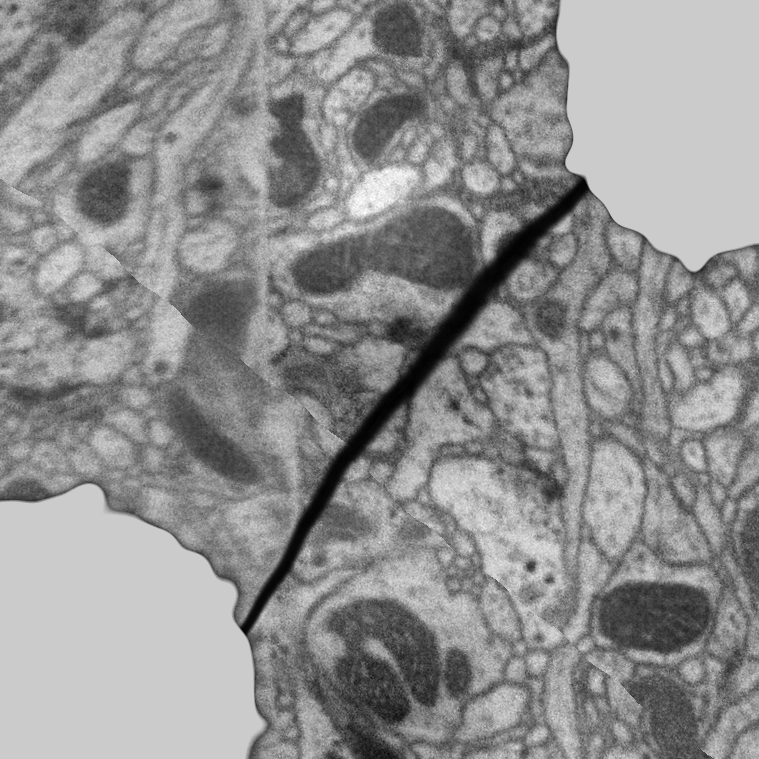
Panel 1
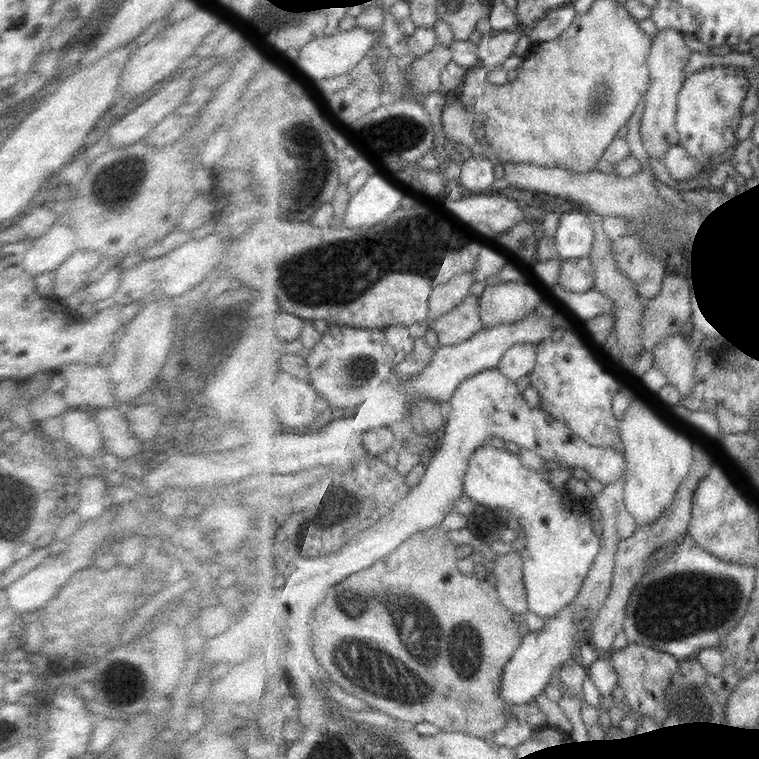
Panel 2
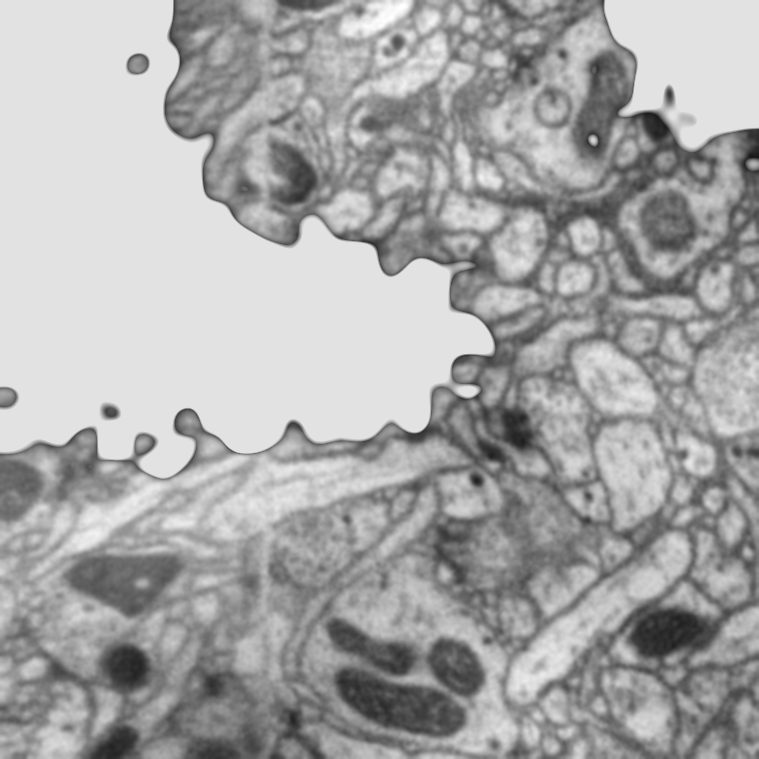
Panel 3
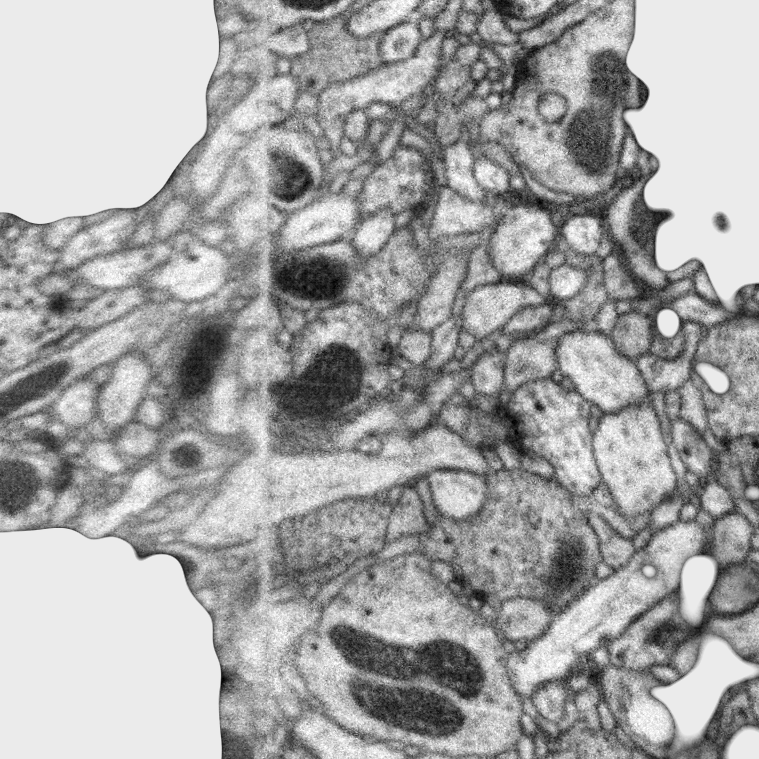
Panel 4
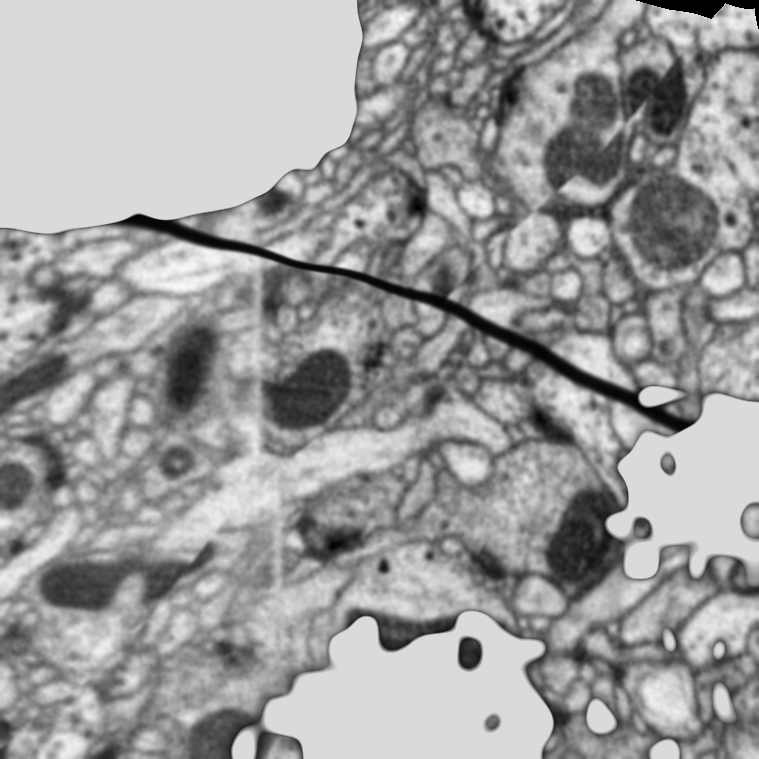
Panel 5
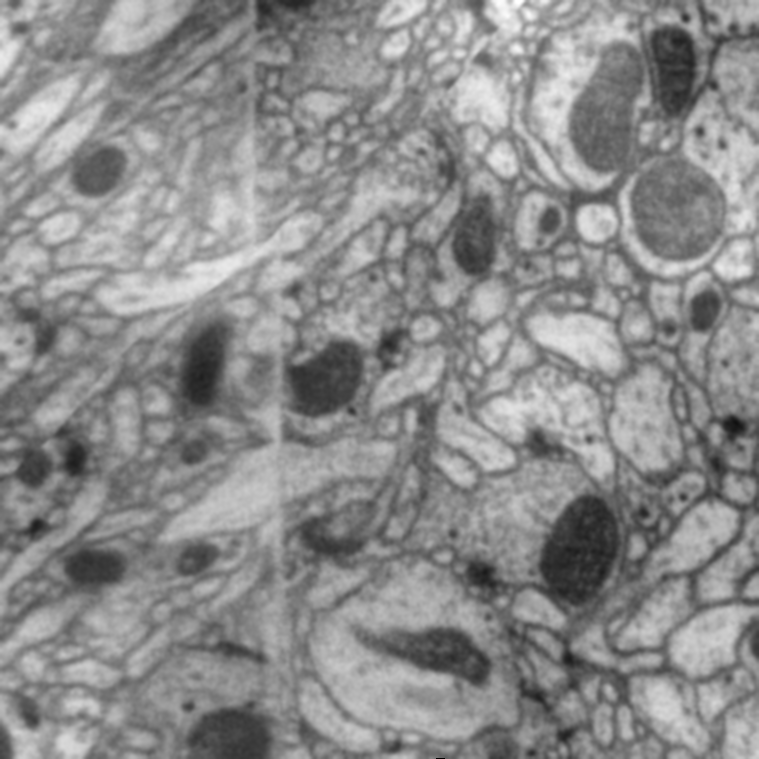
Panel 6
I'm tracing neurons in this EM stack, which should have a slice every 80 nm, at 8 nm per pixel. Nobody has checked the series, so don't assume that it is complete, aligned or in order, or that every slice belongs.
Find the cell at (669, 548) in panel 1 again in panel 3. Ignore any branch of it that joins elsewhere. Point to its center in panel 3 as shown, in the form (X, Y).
(726, 579)

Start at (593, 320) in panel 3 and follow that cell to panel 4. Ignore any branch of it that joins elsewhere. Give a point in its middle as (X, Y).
(530, 358)

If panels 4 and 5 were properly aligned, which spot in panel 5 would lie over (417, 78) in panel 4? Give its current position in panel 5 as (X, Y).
(401, 104)

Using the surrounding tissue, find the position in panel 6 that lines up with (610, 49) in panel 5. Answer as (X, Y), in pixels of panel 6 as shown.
(637, 15)

